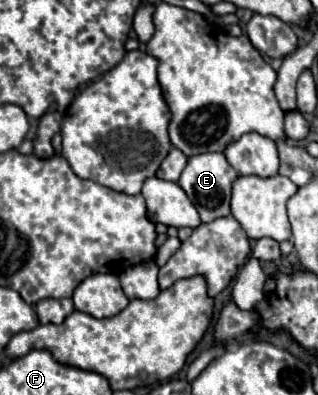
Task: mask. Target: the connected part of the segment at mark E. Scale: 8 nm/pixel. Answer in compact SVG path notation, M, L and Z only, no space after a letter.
M208 152L188 158L188 164L178 180L194 208L198 210L202 222L212 222L216 218L230 216L230 196L232 196L232 184L238 178L238 172L228 164L226 156L220 152Z

